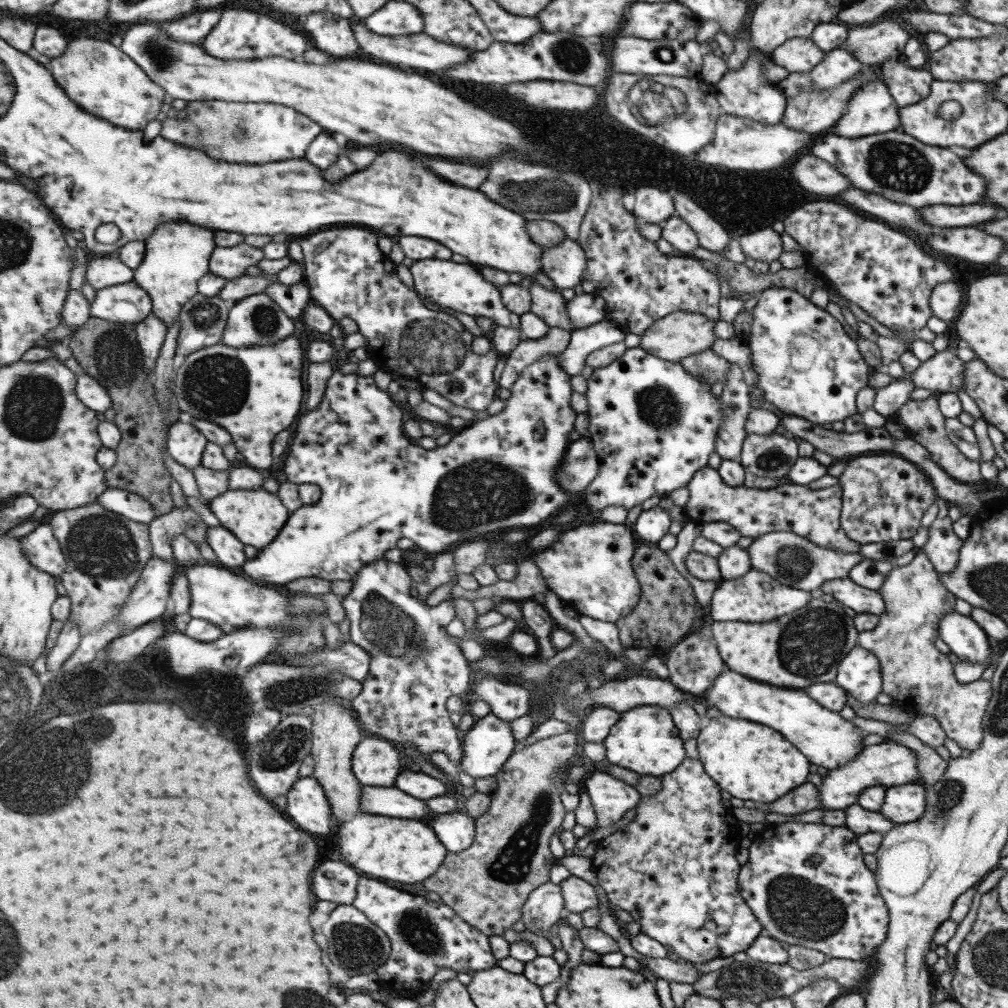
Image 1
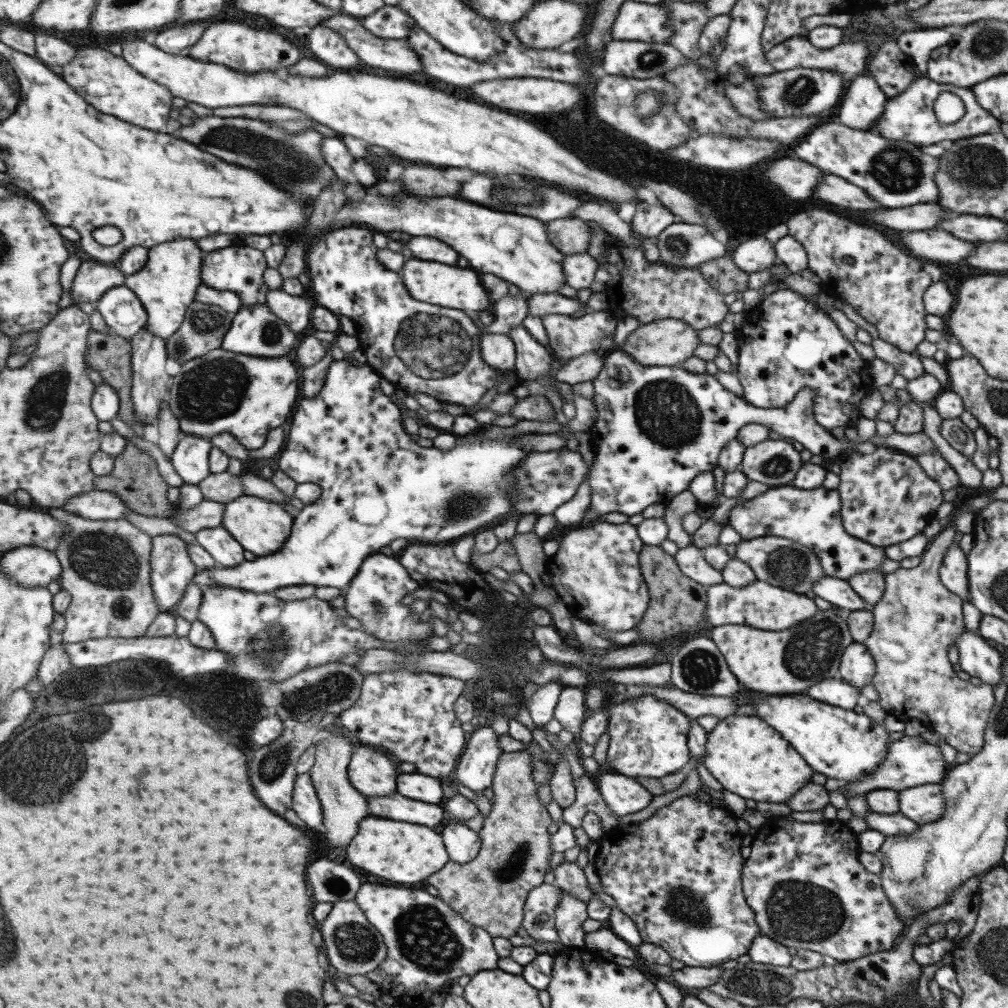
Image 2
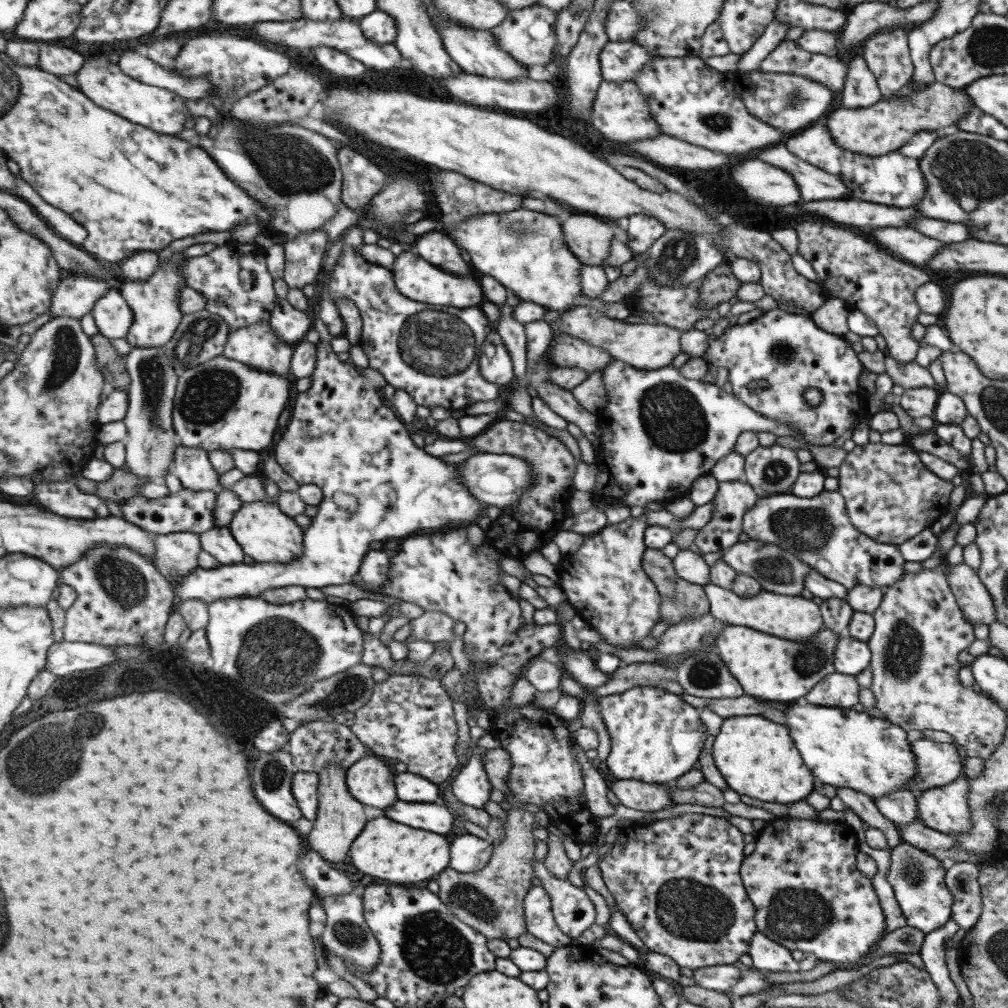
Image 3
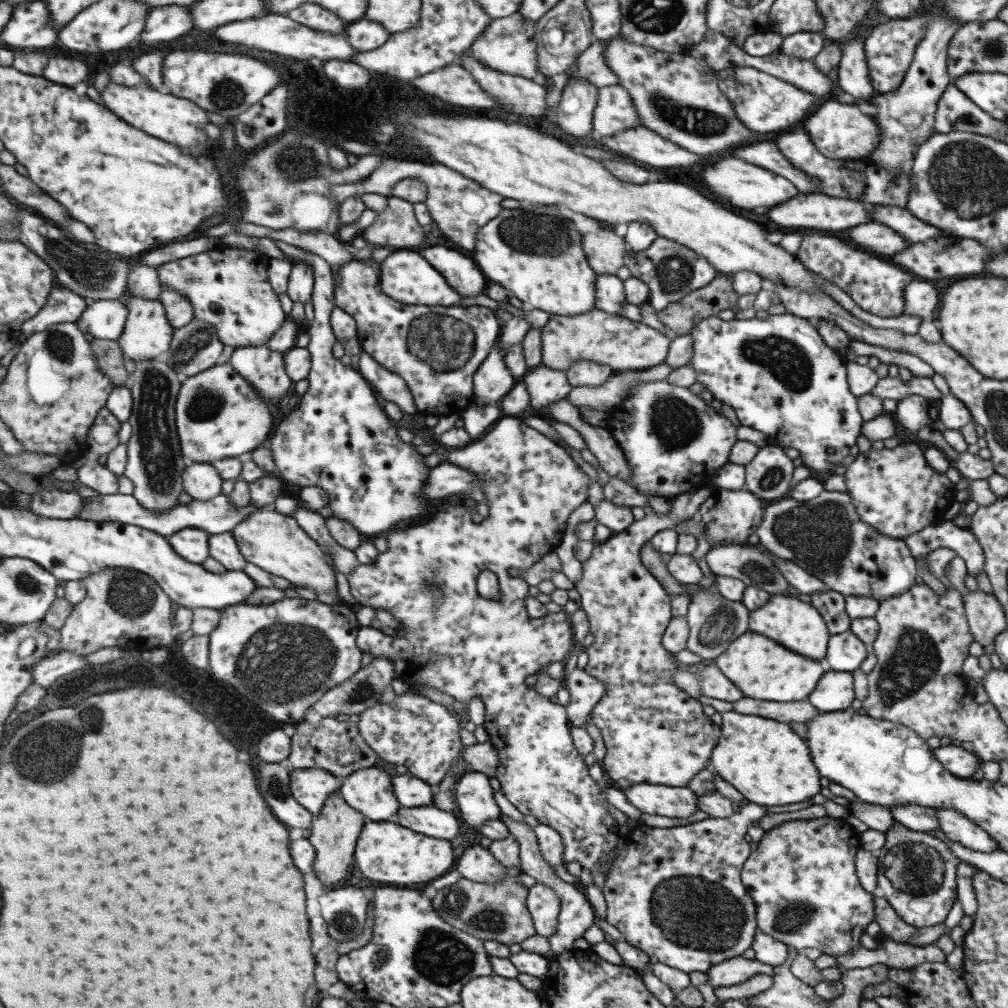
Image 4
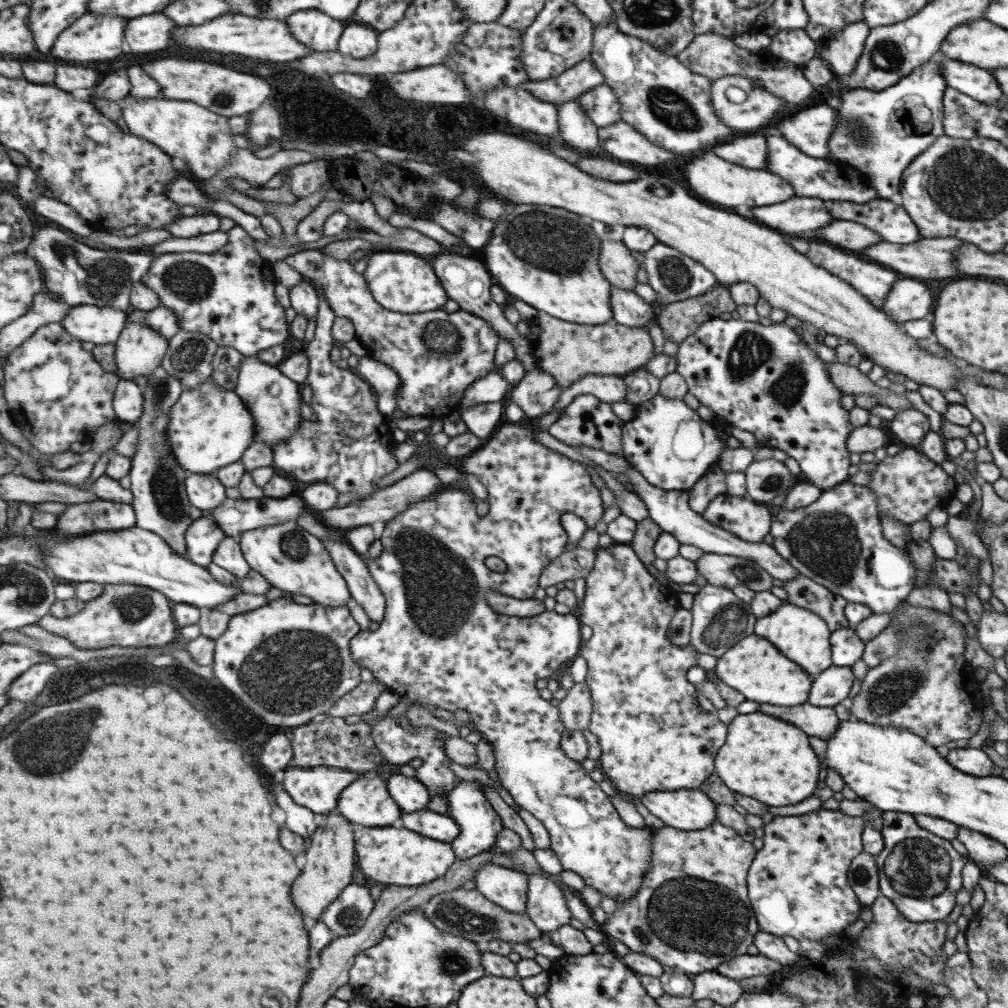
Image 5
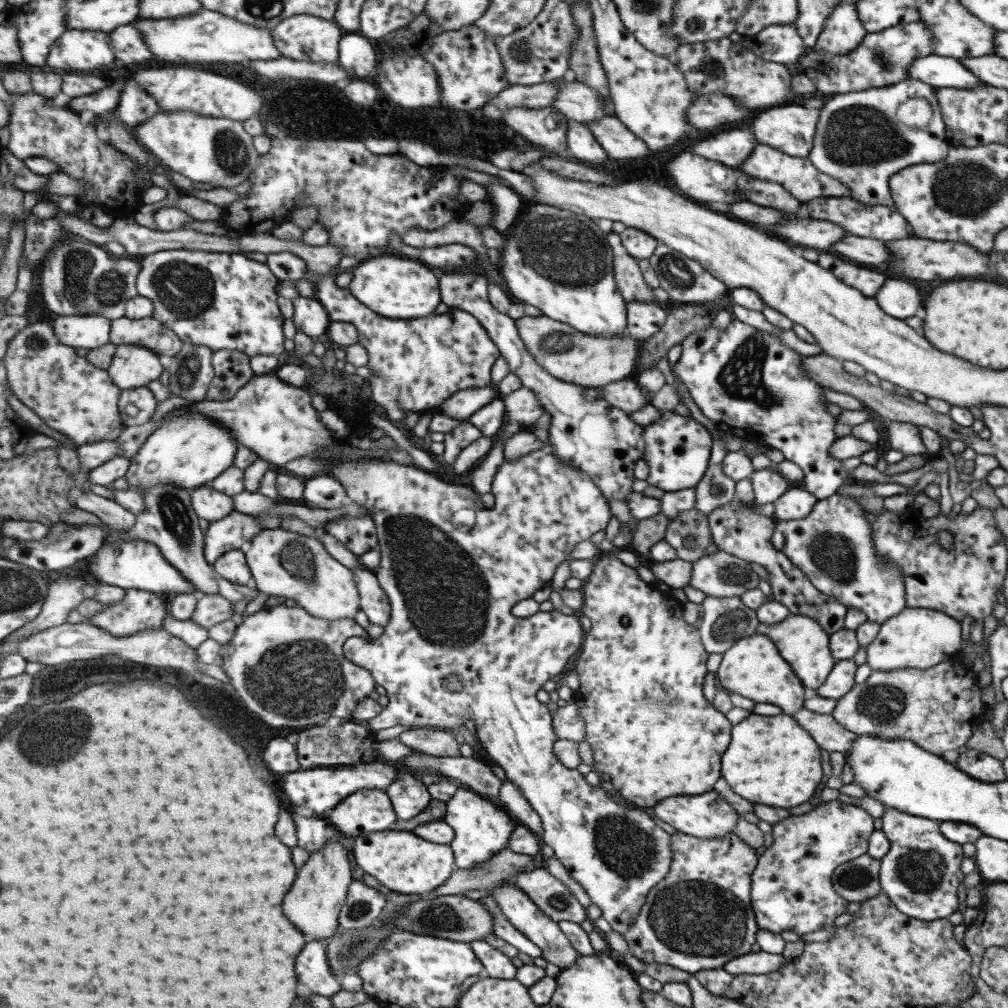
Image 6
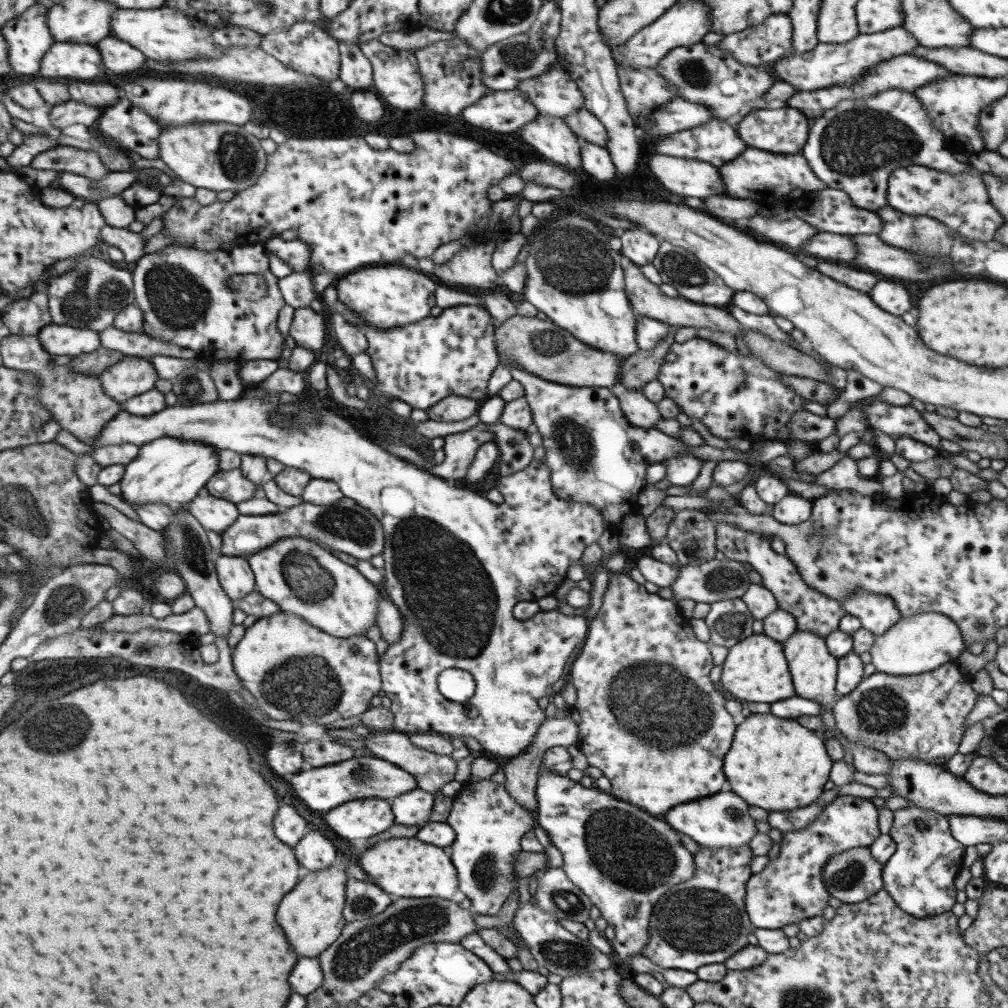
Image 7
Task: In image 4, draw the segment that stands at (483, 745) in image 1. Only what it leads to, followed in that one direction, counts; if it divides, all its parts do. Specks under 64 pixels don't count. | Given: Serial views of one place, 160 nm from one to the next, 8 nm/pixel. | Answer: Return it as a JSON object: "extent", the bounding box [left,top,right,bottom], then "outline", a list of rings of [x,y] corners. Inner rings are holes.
{"extent":[454,771,500,832],"outline":[[[470,771],[455,783],[454,800],[459,818],[476,832],[487,820],[500,816],[493,793],[486,773]]]}

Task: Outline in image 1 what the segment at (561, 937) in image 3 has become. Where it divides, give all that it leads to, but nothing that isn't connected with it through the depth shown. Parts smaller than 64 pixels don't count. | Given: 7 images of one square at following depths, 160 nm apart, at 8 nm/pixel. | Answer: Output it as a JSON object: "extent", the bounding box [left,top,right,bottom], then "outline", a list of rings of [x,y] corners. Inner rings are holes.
{"extent":[520,881,564,938],"outline":[[[547,881],[546,883],[540,884],[537,888],[534,888],[525,899],[521,909],[520,920],[524,924],[526,931],[531,931],[533,934],[543,935],[546,938],[546,932],[560,920],[560,917],[564,913],[564,902],[558,884]]]}

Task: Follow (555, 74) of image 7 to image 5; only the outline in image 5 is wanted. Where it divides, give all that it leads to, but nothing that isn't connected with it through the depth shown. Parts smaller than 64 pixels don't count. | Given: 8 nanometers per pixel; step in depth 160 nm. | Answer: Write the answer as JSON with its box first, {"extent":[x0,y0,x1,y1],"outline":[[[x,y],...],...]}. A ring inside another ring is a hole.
{"extent":[576,83,621,128],"outline":[[[604,83],[583,92],[576,99],[579,107],[583,109],[583,113],[589,117],[596,128],[605,128],[609,124],[615,124],[621,120],[619,117],[619,110],[621,109],[619,109],[619,102],[615,93]]]}

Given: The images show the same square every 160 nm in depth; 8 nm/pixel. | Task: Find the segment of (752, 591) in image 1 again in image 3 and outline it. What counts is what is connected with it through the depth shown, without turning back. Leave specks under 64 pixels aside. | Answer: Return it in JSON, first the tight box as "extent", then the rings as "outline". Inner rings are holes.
{"extent":[702,584,823,642],"outline":[[[707,584],[702,588],[708,600],[708,610],[713,618],[723,621],[727,625],[744,626],[795,642],[809,640],[823,627],[817,604],[814,604],[812,600],[805,600],[799,595],[782,596],[778,593],[760,590],[755,596],[739,597],[729,589],[723,589],[713,584]]]}

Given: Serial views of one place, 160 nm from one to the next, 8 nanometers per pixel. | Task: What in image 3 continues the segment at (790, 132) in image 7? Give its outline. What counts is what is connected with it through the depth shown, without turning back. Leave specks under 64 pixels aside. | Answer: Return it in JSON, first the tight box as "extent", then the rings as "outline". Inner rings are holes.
{"extent":[821,83,973,156],"outline":[[[931,83],[927,87],[914,90],[904,98],[881,101],[869,108],[837,108],[829,111],[827,120],[821,119],[830,137],[839,148],[860,155],[879,156],[896,151],[917,132],[935,130],[945,127],[955,127],[959,118],[971,112],[973,104],[963,90],[944,86],[940,83]]]}

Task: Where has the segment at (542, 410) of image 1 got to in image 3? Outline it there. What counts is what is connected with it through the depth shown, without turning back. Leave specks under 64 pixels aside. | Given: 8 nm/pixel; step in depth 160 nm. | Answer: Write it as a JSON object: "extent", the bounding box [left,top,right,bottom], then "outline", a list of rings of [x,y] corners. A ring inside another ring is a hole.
{"extent":[176,339,484,604],"outline":[[[320,339],[317,342],[317,368],[312,374],[312,387],[298,393],[285,428],[279,433],[274,449],[278,463],[298,481],[298,485],[316,484],[324,490],[323,502],[311,524],[304,532],[303,557],[289,564],[253,562],[253,564],[221,565],[219,568],[197,567],[184,576],[177,586],[176,595],[182,601],[192,598],[211,604],[223,598],[243,596],[259,597],[267,590],[285,586],[303,586],[321,589],[326,586],[353,584],[363,560],[371,551],[371,542],[397,538],[402,541],[411,537],[415,530],[433,534],[463,528],[473,524],[484,511],[481,500],[462,484],[458,476],[459,465],[445,463],[440,457],[427,454],[419,447],[389,406],[383,406],[379,388],[387,386],[386,376],[368,366],[361,370],[353,363],[339,360],[332,343]]]}

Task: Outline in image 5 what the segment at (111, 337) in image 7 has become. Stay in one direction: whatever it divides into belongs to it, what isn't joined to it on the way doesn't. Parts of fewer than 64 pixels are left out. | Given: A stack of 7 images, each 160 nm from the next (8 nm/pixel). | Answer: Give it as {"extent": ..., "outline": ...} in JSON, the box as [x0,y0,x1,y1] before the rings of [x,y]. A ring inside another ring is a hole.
{"extent":[128,304,182,341],"outline":[[[163,304],[149,312],[134,309],[130,309],[128,312],[129,323],[146,321],[147,325],[151,325],[151,329],[158,330],[169,341],[182,330],[177,313]]]}

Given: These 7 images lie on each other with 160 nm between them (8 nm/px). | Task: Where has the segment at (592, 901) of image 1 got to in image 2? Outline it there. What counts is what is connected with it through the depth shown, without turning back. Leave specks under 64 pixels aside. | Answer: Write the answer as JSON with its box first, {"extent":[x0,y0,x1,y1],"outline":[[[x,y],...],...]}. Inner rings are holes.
{"extent":[552,861,593,902],"outline":[[[561,861],[552,868],[552,873],[553,884],[563,893],[580,898],[583,902],[587,902],[593,895],[587,886],[583,870],[579,869],[574,862]]]}

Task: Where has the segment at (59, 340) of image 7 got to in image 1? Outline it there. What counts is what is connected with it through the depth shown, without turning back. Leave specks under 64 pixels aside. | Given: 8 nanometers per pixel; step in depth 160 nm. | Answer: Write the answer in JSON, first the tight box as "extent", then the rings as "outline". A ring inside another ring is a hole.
{"extent":[91,280,154,326],"outline":[[[132,280],[96,291],[91,310],[93,317],[137,326],[152,315],[154,303],[150,293]]]}

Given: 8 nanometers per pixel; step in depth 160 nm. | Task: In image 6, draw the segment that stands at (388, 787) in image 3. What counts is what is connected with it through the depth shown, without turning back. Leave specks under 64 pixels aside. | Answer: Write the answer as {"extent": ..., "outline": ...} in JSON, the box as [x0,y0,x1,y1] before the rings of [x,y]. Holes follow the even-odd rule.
{"extent":[328,788,397,836],"outline":[[[365,788],[342,800],[328,816],[341,835],[361,836],[389,830],[397,822],[393,808],[387,791]]]}

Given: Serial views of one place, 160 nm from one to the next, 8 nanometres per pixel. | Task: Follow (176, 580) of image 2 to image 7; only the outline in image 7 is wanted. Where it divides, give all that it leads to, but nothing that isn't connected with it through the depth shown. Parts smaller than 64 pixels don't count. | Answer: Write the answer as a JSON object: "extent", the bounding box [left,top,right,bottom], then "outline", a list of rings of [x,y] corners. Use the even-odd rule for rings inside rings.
{"extent":[221,497,385,560],"outline":[[[343,497],[331,506],[299,503],[293,508],[265,516],[240,515],[223,535],[221,554],[249,558],[251,555],[265,551],[275,543],[289,537],[302,537],[324,544],[359,560],[371,560],[383,555],[385,551],[385,530],[379,518],[368,508],[361,506],[355,499]]]}

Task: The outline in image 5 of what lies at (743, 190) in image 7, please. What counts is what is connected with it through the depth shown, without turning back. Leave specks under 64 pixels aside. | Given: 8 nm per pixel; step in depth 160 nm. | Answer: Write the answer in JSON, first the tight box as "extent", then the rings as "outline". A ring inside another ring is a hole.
{"extent":[765,136,877,204],"outline":[[[769,136],[766,140],[767,164],[765,170],[773,172],[790,184],[795,196],[805,198],[821,198],[821,200],[847,201],[854,204],[864,204],[877,198],[877,192],[863,174],[847,164],[815,158],[799,152],[782,136]]]}

